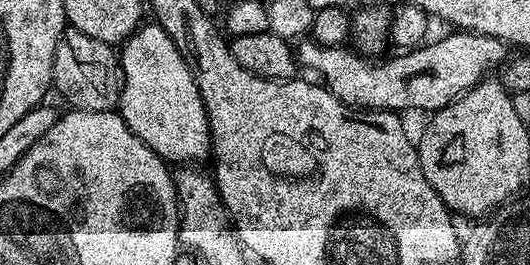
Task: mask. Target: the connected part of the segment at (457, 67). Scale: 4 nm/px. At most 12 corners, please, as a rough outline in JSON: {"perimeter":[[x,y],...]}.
{"perimeter":[[451,34],[372,61],[314,41],[297,59],[356,109],[434,113],[508,58]]}

